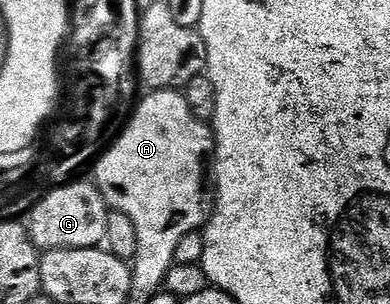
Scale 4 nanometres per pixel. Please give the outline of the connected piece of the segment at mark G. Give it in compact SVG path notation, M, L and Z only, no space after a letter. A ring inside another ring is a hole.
M70 180L54 186L33 206L27 217L27 229L38 251L55 248L100 247L105 241L107 216L110 209L92 181Z

